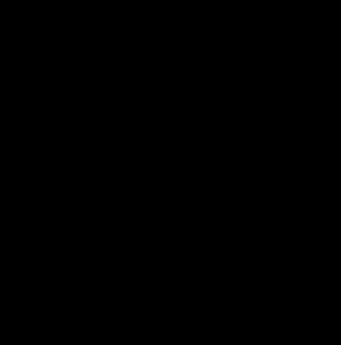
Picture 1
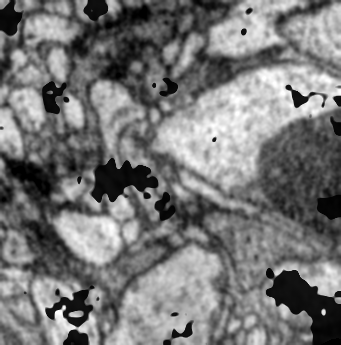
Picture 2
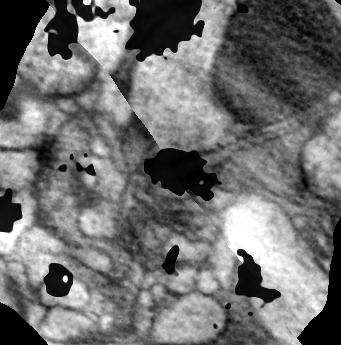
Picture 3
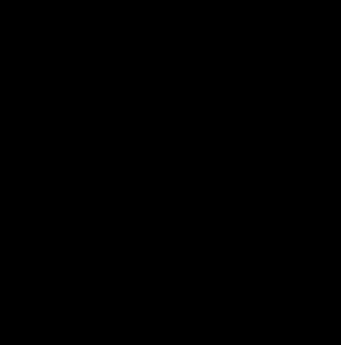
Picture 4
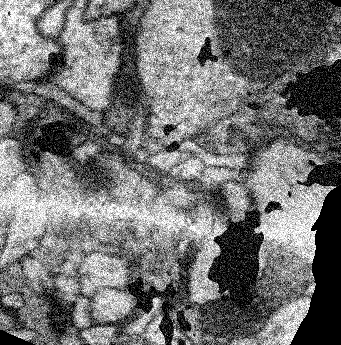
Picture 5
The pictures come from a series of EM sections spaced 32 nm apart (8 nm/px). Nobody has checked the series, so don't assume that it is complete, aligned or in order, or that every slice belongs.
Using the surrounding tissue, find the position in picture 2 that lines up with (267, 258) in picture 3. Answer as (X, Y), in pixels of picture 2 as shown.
(174, 301)

